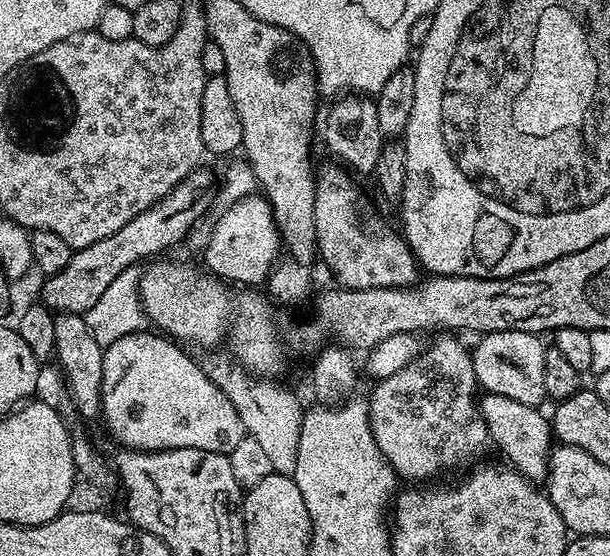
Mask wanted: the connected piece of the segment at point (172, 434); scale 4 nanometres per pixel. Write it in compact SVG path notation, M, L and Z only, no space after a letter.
M141 332L122 336L114 344L104 347L102 360L102 423L121 447L129 450L173 450L198 448L202 452L235 455L235 450L246 442L246 431L238 408L230 404L230 396L208 379L203 365L187 354L183 345L160 332Z

